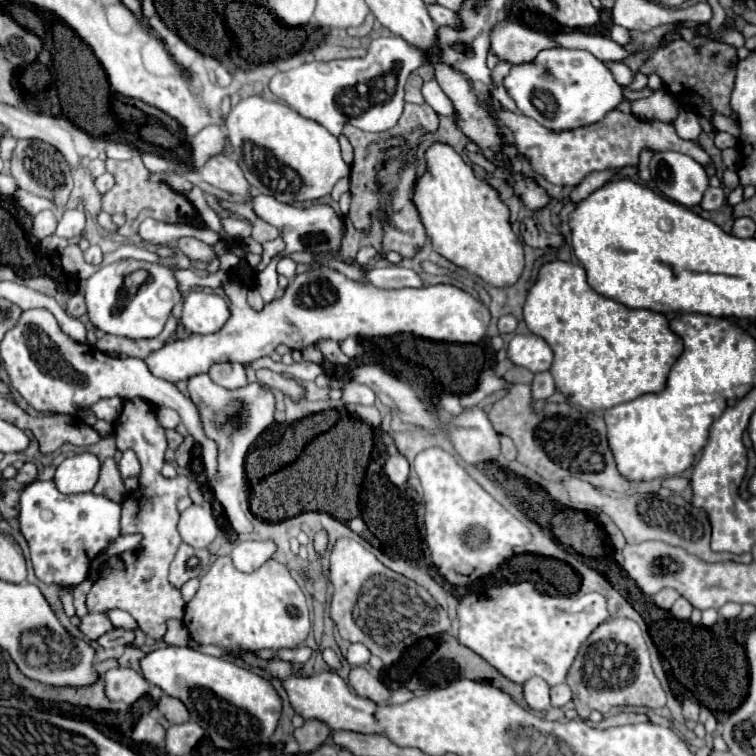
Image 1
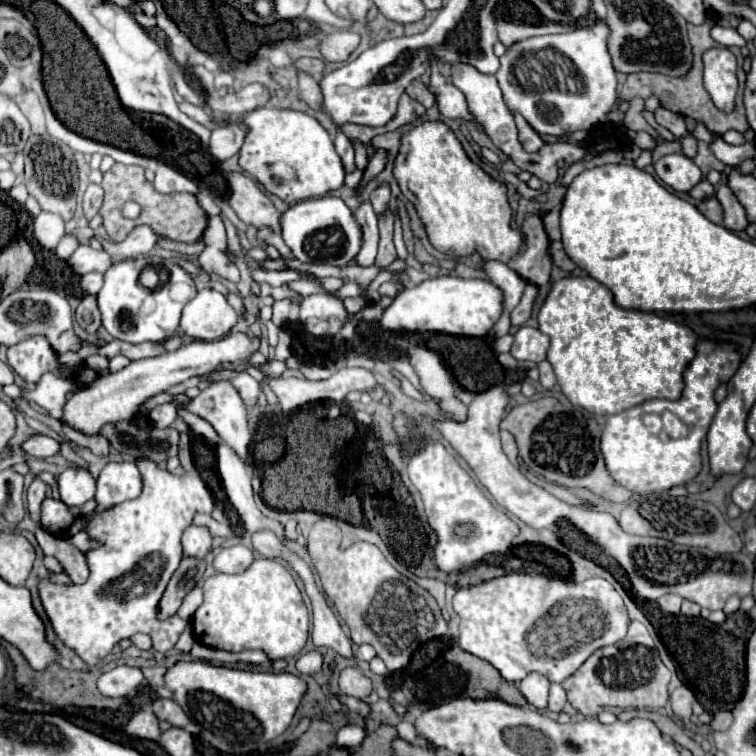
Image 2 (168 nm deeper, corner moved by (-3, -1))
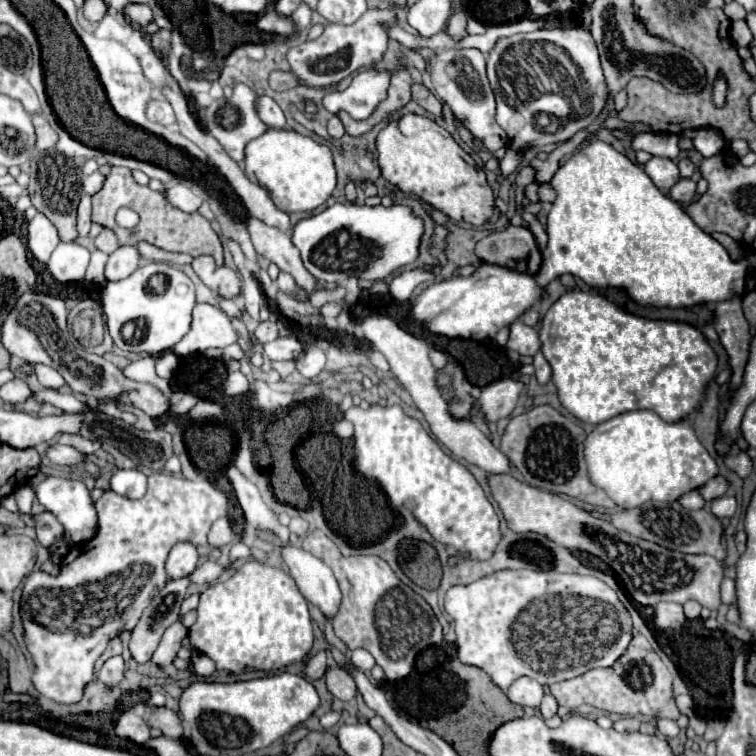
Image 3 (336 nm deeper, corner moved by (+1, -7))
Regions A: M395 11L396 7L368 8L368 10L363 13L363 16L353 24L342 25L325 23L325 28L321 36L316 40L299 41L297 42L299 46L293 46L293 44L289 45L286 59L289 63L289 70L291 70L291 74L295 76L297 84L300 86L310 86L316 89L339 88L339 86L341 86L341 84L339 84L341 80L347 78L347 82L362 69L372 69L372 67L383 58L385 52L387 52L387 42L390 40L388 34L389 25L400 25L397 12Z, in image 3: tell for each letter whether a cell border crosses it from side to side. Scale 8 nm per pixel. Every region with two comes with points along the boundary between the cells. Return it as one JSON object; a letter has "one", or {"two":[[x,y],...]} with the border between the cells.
{"A":"one"}

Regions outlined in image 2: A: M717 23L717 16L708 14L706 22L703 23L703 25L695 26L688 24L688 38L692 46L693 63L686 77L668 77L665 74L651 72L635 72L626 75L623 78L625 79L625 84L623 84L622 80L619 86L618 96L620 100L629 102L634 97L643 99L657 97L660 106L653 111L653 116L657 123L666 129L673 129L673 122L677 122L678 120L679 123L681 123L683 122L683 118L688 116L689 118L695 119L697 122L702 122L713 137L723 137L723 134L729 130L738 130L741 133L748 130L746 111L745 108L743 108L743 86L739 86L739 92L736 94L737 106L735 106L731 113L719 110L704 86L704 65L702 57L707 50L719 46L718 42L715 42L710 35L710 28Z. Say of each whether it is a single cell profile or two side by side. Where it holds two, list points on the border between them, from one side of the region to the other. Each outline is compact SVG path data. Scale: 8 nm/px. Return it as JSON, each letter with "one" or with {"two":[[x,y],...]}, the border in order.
{"A":{"two":[[660,106],[663,105],[683,117]]}}

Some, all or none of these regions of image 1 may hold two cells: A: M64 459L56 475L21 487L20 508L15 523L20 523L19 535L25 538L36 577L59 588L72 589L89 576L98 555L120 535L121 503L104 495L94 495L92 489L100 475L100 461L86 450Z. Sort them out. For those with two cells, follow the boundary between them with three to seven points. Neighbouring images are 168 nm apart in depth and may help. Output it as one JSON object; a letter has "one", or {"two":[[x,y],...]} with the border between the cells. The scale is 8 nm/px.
{"A":{"two":[[52,478],[55,486],[65,494],[91,491]]}}

